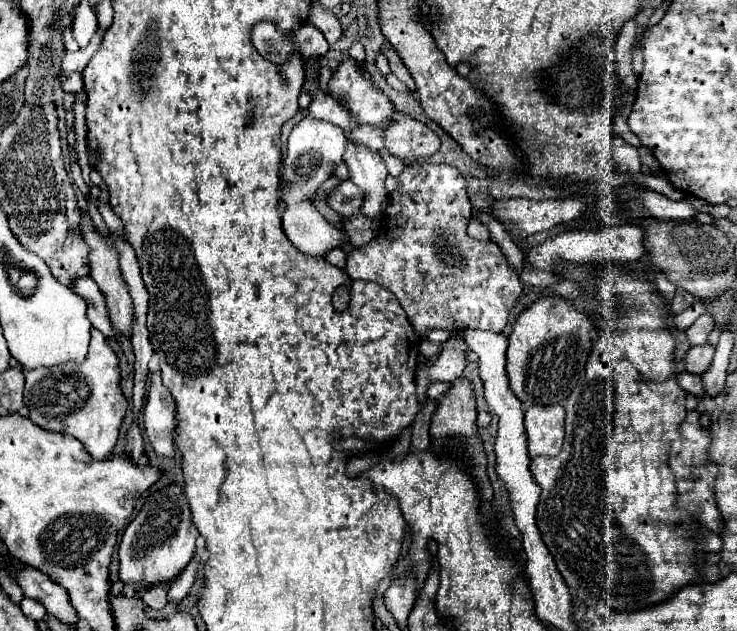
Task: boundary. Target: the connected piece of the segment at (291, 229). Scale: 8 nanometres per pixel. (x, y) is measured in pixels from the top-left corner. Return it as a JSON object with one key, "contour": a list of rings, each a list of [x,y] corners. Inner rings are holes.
{"contour":[[[302,119],[290,133],[288,137],[288,159],[284,159],[284,167],[280,171],[282,181],[292,183],[294,187],[286,189],[282,195],[282,201],[286,203],[286,211],[282,215],[282,227],[286,237],[300,247],[300,251],[308,253],[308,255],[318,255],[324,257],[326,251],[342,245],[346,241],[346,235],[332,227],[322,215],[318,215],[314,211],[314,207],[308,203],[318,187],[334,173],[336,165],[340,165],[342,155],[346,149],[346,135],[340,127],[326,123],[326,121],[318,121],[318,119]]]}

